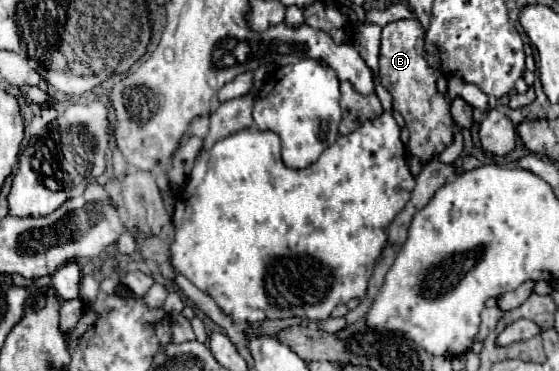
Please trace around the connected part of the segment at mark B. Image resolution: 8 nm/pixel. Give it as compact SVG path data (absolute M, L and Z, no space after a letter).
M416 18L390 22L382 30L380 46L380 76L386 90L392 94L394 112L398 112L410 132L408 152L418 156L422 164L430 162L434 154L440 154L454 140L454 120L450 116L450 104L436 90L438 72L432 70L424 58L424 28Z

